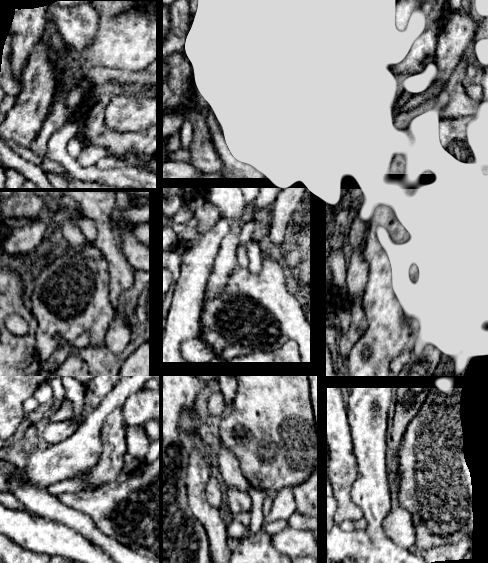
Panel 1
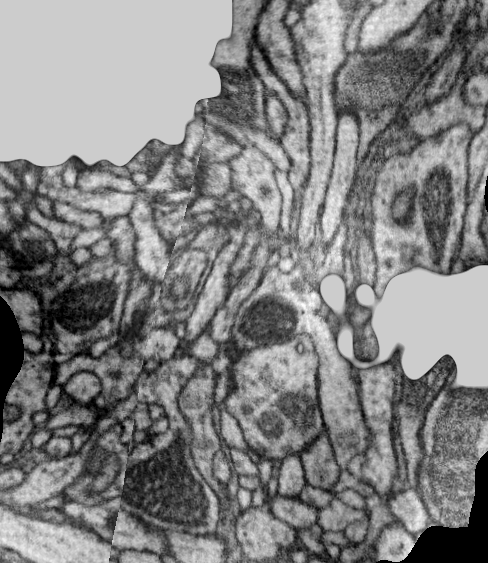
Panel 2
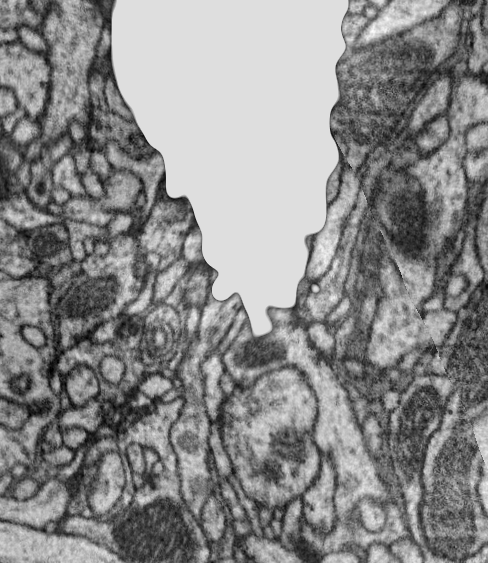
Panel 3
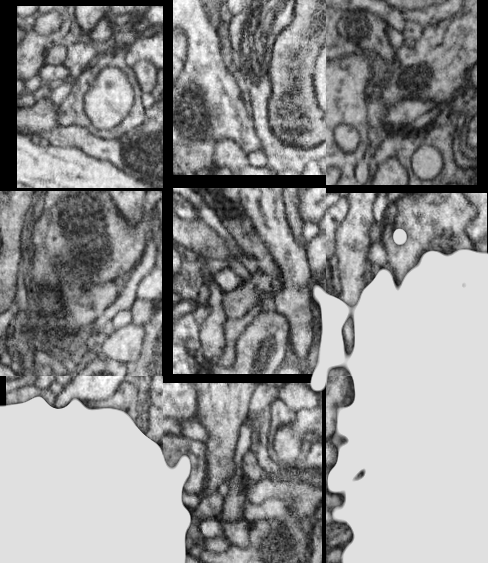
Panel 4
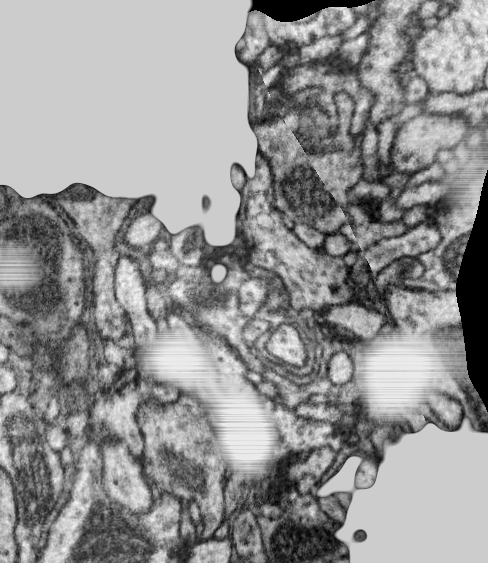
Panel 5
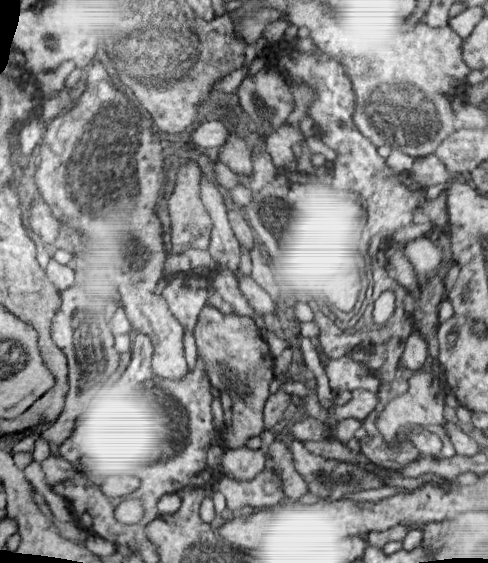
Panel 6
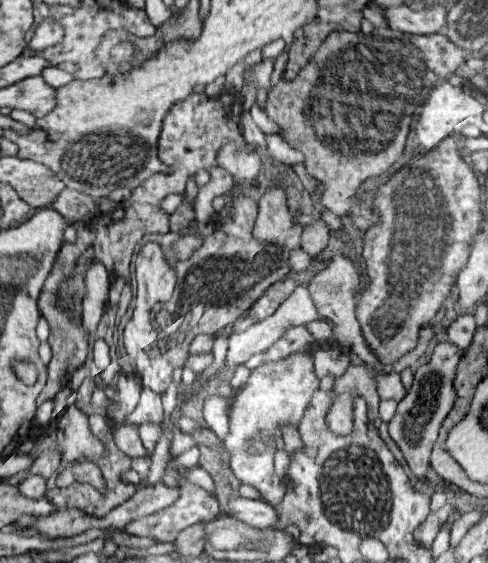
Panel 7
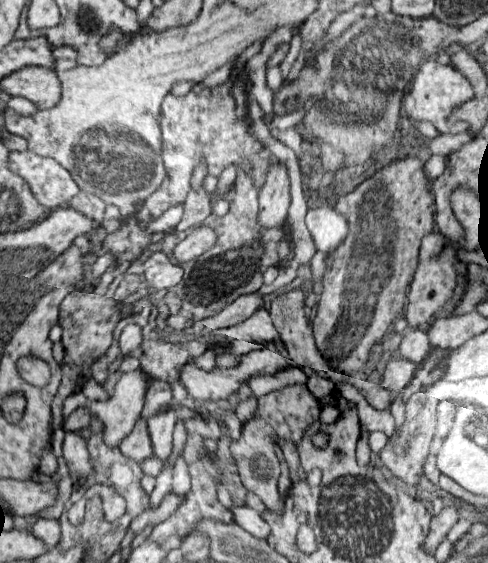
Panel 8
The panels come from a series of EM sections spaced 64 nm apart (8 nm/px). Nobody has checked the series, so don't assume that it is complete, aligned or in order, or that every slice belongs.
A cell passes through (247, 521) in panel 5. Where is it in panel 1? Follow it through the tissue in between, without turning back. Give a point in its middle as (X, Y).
(214, 493)

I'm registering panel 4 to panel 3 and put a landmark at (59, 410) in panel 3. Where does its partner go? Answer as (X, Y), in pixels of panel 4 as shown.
(65, 27)

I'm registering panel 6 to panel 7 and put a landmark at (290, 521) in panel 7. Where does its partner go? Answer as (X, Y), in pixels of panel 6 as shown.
(220, 466)

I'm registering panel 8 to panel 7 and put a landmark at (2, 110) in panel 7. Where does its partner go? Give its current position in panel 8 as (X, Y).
(3, 100)

